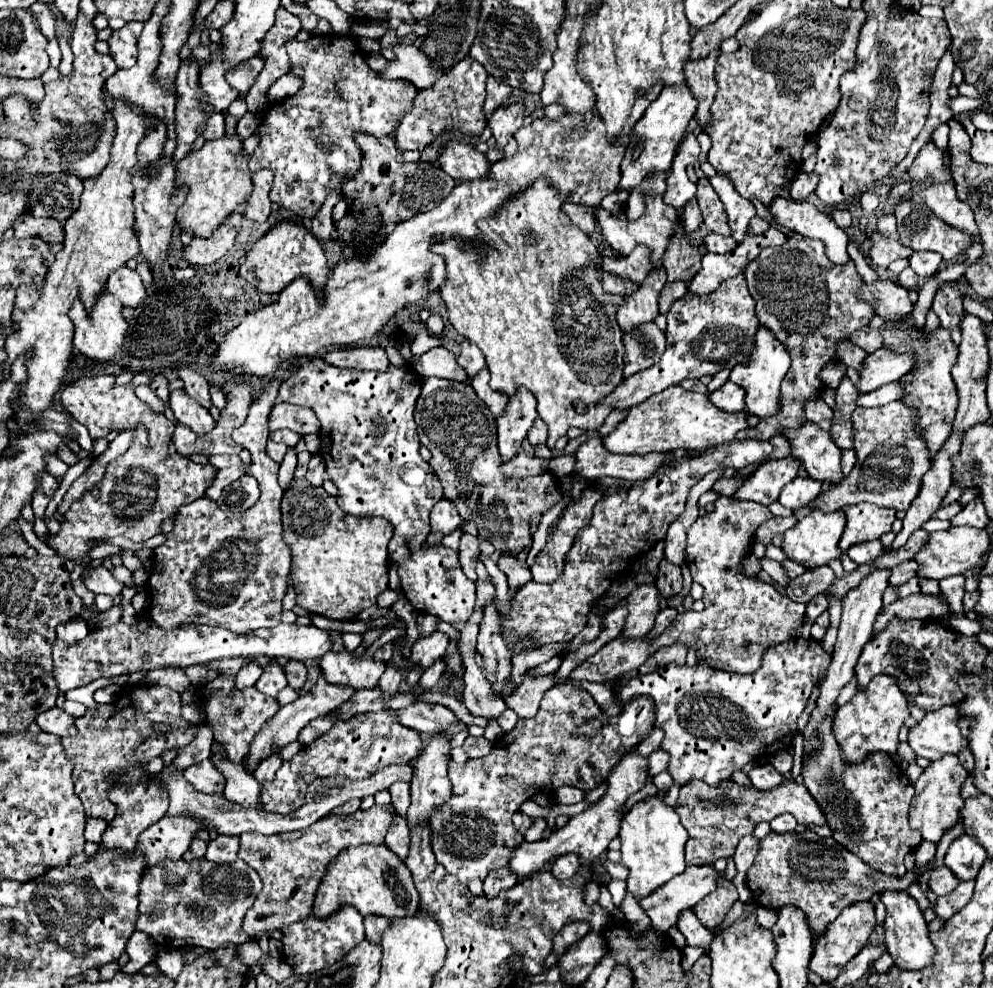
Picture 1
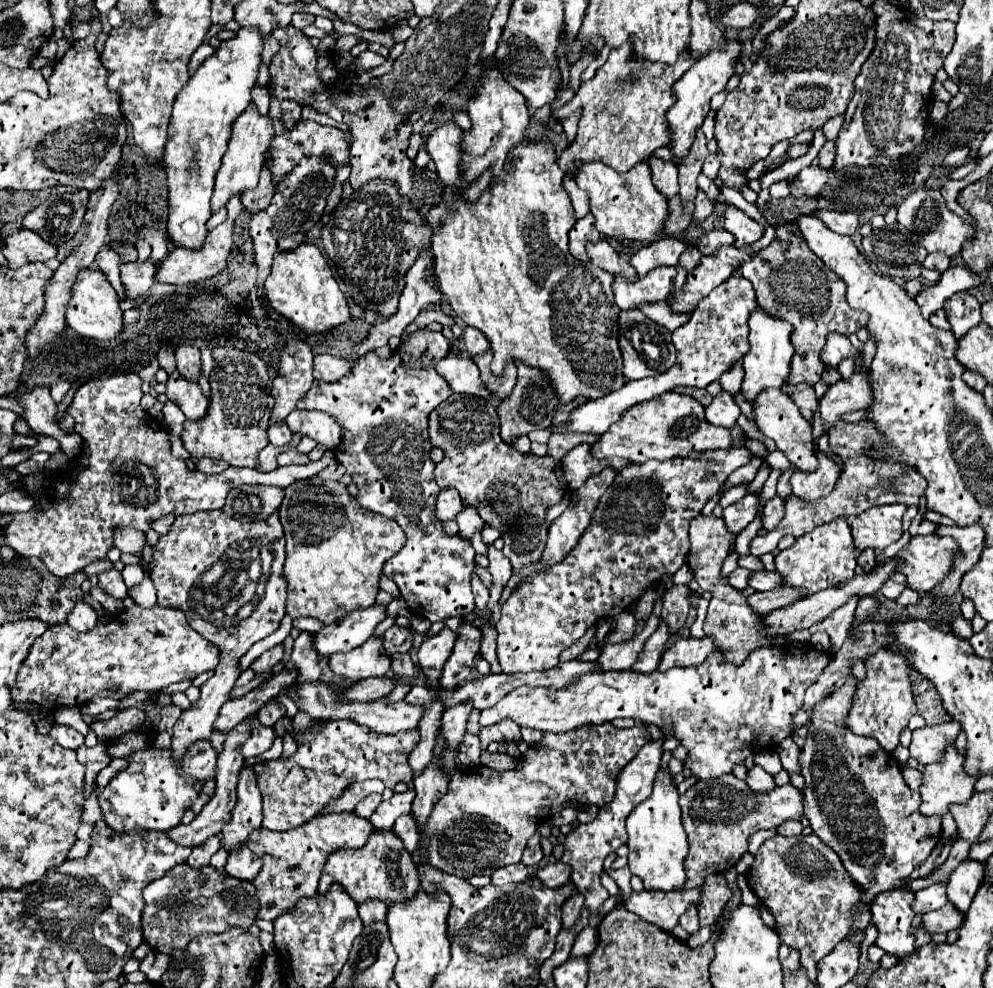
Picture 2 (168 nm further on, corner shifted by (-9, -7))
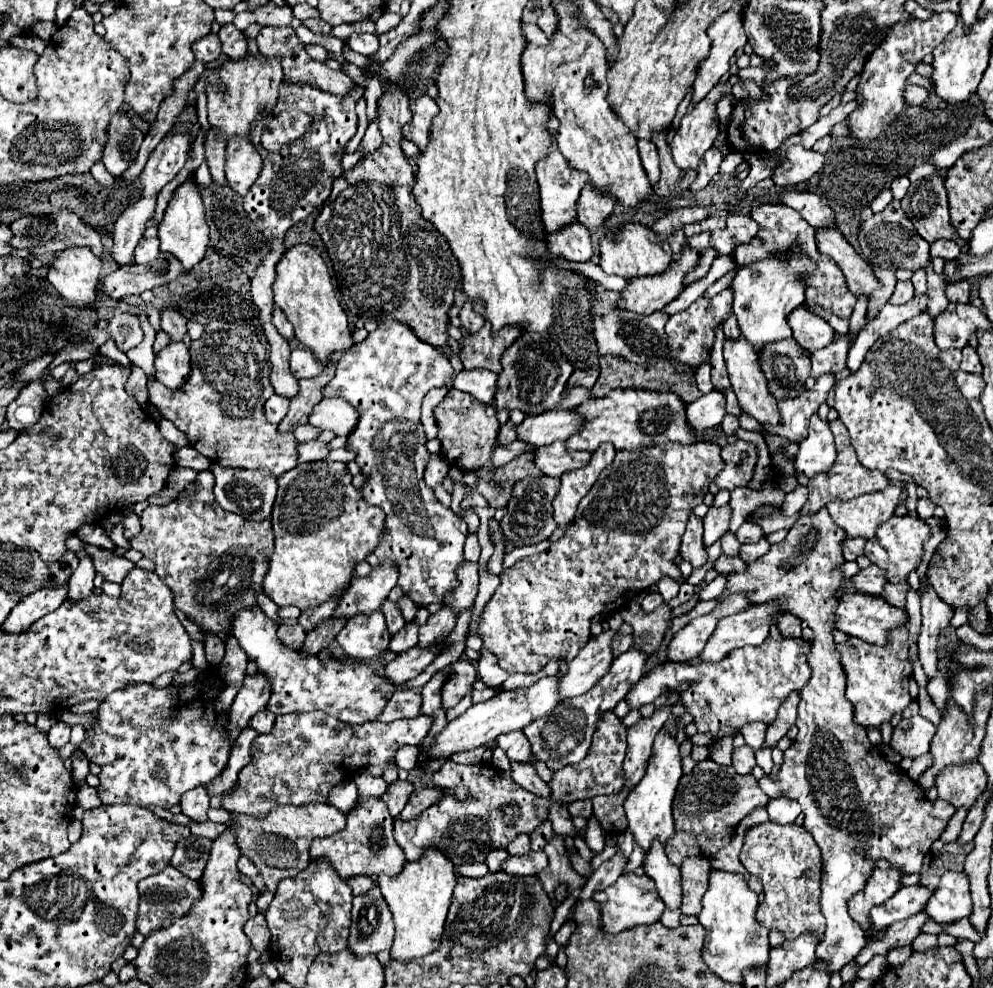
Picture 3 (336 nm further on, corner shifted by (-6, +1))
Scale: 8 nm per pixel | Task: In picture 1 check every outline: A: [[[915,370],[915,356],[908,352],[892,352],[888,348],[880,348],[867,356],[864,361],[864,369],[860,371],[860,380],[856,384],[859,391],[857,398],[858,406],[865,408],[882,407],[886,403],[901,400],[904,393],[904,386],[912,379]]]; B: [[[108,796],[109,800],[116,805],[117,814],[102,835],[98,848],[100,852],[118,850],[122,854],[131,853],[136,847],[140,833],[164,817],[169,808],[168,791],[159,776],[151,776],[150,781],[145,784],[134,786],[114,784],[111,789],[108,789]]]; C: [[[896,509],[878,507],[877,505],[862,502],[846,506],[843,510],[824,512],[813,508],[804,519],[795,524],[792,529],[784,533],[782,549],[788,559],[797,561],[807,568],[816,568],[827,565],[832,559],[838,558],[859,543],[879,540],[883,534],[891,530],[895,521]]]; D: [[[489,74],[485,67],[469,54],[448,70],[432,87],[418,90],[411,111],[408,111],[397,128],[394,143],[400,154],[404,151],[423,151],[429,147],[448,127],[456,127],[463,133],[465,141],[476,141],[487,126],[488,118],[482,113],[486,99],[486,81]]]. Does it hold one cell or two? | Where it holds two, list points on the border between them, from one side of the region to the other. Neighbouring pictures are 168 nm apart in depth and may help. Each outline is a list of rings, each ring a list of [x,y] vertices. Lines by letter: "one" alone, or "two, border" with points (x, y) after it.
A: two, border (913, 370), (910, 369), (894, 381), (887, 382), (871, 391), (860, 394)
B: one
C: two, border (842, 510), (846, 516), (844, 528), (838, 541), (838, 548), (842, 552)
D: one

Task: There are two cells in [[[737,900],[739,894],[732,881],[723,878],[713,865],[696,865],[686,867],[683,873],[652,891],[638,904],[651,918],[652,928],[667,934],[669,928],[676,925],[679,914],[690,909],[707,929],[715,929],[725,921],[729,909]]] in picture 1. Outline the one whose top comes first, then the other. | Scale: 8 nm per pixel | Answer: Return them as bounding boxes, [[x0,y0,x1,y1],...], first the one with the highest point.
[[638,865,722,934],[691,877,739,929]]

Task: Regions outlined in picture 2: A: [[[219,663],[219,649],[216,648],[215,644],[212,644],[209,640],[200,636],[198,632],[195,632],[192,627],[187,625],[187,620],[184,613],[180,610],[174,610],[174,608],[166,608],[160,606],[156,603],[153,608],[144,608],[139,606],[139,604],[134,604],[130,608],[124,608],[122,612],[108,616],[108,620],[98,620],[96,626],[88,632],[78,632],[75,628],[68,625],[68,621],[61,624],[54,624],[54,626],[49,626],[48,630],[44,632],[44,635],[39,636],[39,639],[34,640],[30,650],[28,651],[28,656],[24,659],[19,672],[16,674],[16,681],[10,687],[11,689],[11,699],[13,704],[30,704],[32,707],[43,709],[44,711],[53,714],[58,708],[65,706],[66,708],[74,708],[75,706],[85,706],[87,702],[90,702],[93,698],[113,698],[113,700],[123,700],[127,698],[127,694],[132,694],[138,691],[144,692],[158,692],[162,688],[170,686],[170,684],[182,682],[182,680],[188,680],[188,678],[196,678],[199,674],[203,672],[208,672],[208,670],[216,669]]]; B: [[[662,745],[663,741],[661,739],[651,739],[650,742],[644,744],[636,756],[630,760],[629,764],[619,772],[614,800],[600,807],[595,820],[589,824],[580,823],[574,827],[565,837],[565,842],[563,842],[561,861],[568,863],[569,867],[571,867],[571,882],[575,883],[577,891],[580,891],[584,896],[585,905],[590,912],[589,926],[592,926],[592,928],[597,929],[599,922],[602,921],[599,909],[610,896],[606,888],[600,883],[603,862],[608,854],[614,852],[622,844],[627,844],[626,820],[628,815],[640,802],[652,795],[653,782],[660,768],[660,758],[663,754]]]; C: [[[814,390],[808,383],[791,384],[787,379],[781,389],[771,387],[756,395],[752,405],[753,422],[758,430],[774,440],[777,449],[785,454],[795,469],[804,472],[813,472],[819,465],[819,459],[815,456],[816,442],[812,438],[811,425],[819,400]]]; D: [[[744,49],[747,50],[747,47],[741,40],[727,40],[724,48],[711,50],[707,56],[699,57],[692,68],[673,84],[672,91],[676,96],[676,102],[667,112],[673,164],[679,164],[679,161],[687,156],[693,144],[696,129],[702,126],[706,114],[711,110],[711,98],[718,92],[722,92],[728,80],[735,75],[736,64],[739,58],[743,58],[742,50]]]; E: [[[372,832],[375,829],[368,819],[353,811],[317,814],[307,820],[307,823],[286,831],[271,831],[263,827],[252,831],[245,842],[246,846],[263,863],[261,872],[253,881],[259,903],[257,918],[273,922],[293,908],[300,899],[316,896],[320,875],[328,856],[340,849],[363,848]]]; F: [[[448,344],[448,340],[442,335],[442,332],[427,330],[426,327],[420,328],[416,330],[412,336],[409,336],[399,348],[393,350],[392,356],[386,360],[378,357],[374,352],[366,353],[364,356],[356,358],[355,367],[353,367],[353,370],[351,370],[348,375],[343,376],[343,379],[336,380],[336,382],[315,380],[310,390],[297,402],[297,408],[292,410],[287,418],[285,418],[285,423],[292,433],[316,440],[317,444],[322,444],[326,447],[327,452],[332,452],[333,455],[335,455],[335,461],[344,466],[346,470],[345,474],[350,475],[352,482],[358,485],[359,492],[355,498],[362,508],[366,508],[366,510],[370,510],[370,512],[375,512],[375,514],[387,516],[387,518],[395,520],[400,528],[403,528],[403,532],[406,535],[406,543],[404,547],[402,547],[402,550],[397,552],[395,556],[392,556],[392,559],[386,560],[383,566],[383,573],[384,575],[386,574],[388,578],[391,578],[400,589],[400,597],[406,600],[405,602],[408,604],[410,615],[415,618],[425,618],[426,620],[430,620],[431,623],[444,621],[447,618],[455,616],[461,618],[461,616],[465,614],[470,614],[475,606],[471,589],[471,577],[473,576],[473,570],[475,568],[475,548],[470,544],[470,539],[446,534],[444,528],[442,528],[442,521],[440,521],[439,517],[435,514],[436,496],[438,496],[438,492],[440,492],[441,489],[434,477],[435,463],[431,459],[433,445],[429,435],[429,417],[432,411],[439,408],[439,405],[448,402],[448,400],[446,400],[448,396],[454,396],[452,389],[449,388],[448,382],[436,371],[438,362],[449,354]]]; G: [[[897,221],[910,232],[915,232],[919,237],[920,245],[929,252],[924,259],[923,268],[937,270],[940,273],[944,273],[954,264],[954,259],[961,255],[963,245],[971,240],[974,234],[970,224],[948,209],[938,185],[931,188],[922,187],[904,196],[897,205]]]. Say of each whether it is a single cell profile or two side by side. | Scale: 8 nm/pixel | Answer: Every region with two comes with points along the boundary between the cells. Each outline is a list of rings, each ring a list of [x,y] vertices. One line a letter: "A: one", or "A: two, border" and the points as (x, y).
A: one
B: one
C: two, border (781, 388), (797, 407), (799, 413), (810, 421)
D: one
E: one
F: two, border (297, 407), (329, 412), (337, 420), (340, 425), (341, 436), (338, 445), (332, 452)
G: two, border (929, 253), (940, 251), (954, 258)

